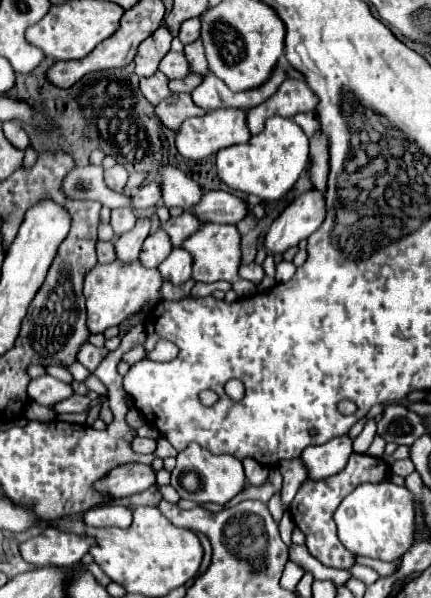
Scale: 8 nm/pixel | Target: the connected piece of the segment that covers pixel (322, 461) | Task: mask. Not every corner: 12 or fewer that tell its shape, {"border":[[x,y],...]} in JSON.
{"border":[[342,435],[304,449],[308,479],[320,481],[346,467],[352,441]]}

